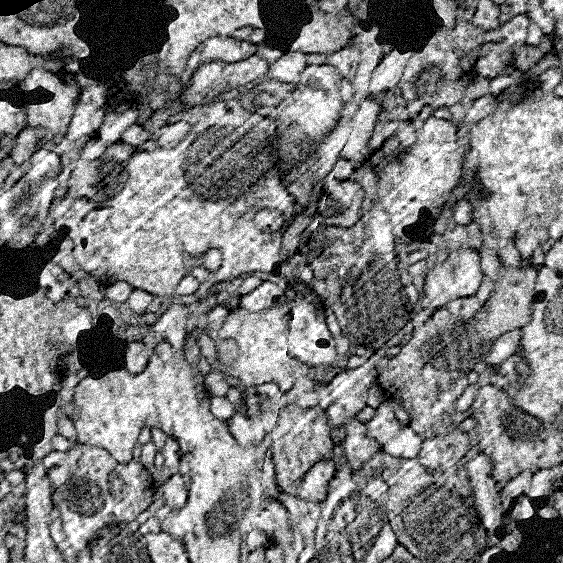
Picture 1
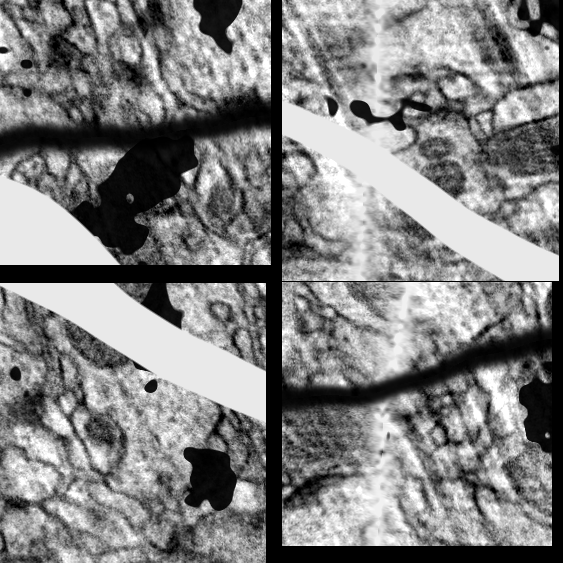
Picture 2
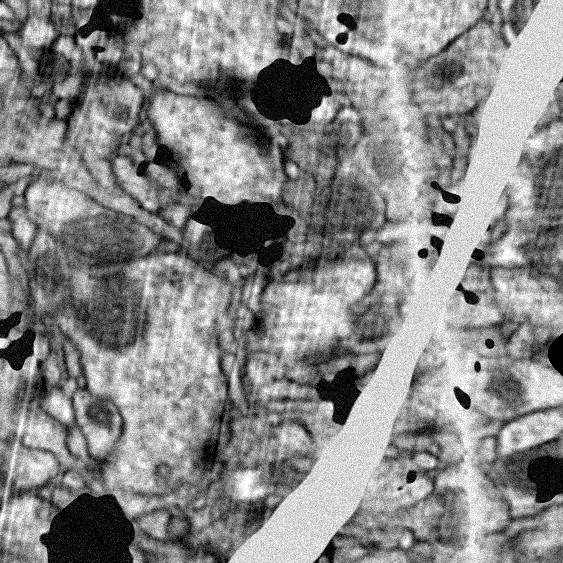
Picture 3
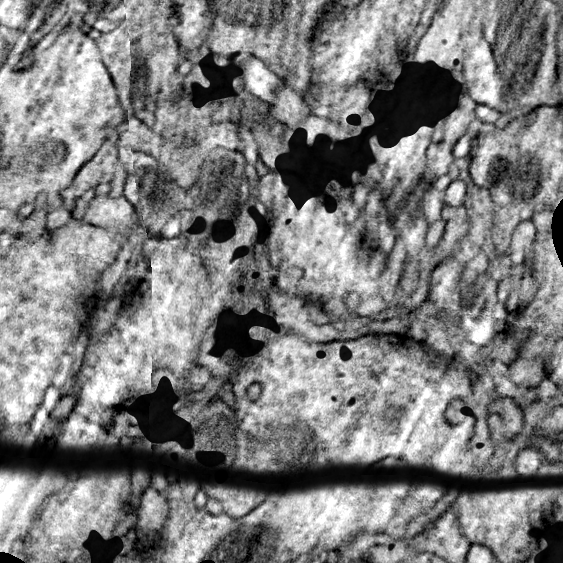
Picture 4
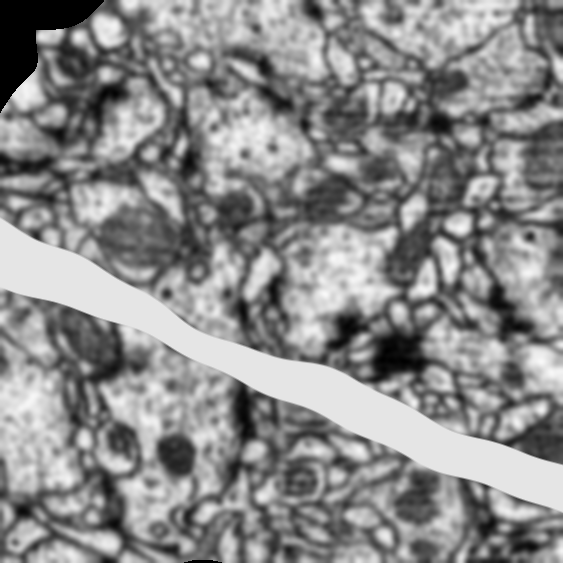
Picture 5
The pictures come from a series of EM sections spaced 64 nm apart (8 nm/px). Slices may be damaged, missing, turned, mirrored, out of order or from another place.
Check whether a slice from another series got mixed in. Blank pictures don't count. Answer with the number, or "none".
none

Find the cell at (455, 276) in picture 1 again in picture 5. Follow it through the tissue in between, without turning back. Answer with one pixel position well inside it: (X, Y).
(347, 73)

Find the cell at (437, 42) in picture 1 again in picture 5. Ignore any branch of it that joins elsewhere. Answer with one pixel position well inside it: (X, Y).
(134, 111)

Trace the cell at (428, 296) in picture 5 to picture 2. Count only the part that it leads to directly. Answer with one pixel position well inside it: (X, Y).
(414, 498)

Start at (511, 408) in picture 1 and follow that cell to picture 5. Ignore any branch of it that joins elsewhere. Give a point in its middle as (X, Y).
(506, 74)

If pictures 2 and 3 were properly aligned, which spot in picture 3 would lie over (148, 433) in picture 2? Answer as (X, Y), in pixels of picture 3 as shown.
(150, 420)

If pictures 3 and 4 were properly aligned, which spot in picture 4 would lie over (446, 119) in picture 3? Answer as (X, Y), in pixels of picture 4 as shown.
(178, 68)

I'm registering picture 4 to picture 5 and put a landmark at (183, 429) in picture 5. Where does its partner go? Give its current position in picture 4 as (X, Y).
(375, 401)

